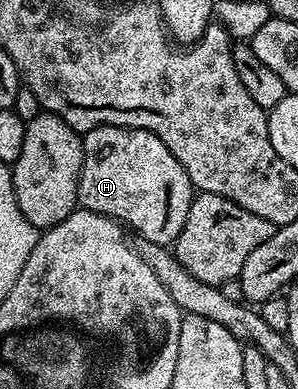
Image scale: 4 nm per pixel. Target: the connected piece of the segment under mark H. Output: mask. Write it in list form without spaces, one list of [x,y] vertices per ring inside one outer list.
[[[99,125],[83,134],[84,162],[78,183],[78,201],[81,206],[95,213],[102,213],[123,223],[129,230],[137,233],[137,238],[150,243],[171,246],[178,239],[182,227],[186,223],[186,215],[190,215],[190,203],[194,190],[190,183],[190,175],[170,155],[170,147],[158,139],[150,131],[127,129],[117,125]]]

